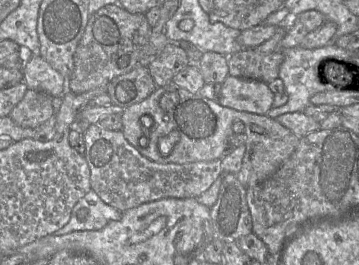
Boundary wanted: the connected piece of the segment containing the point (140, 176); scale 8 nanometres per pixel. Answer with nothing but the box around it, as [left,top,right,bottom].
[83,124,222,213]

